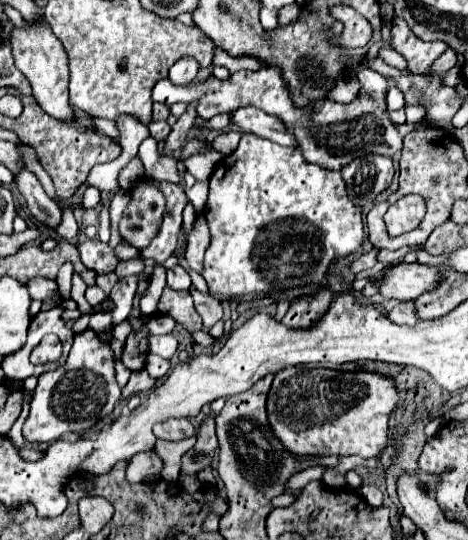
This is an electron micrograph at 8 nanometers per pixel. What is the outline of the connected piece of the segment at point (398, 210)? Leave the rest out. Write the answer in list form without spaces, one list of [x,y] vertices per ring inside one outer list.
[[[421,195],[401,197],[385,213],[387,233],[391,237],[397,237],[407,231],[413,231],[419,225],[419,219],[423,219],[423,209],[425,209],[425,199]]]

